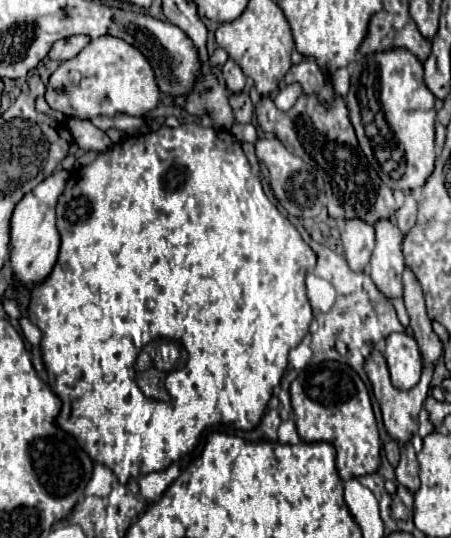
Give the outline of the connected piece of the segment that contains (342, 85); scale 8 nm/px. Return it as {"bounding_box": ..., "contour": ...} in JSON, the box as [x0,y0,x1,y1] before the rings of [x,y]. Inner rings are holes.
{"bounding_box":[331,68,349,98],"contour":[[[339,68],[339,70],[331,76],[331,82],[333,82],[337,94],[341,94],[341,96],[345,98],[345,96],[347,96],[347,90],[349,90],[349,72],[347,72],[347,68]]]}

